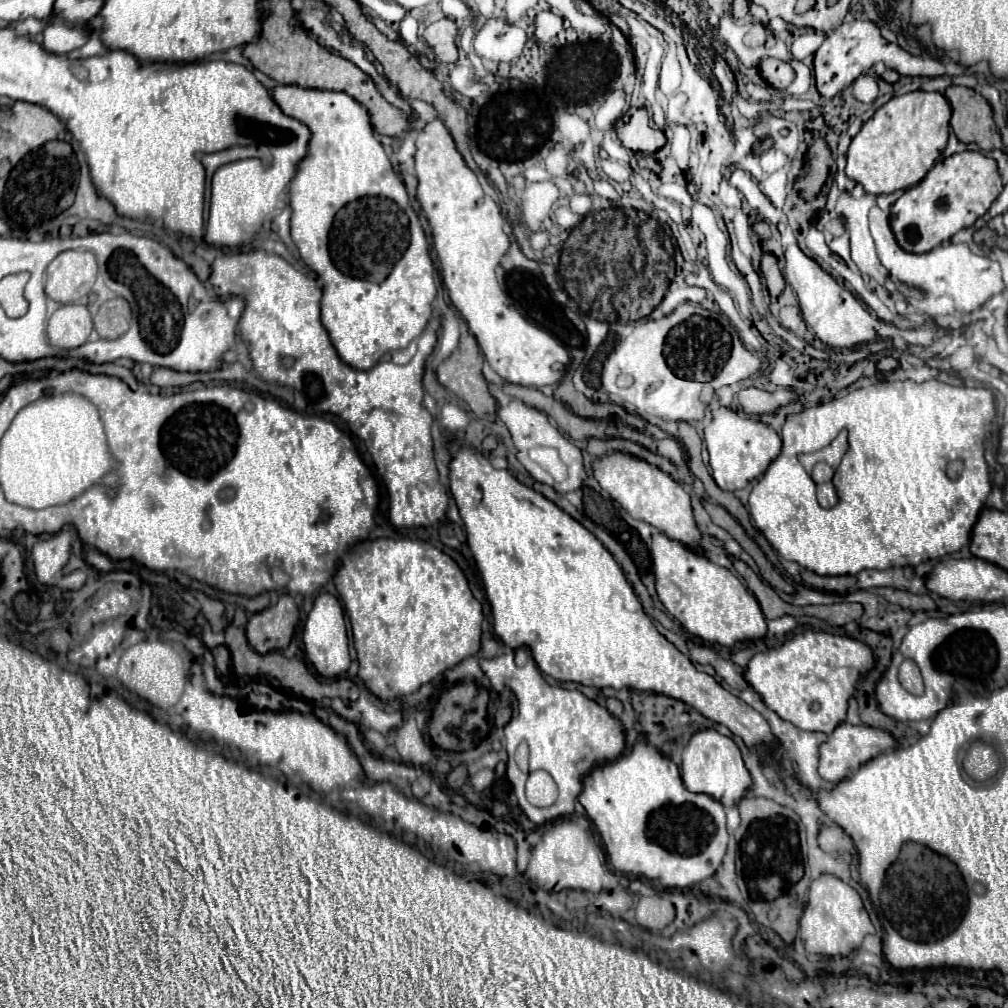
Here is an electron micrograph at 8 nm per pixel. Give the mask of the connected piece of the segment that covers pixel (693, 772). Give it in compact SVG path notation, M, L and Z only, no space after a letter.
M700 729L688 739L682 751L680 775L686 789L690 789L692 793L706 793L720 801L724 807L736 805L748 793L748 787L752 783L736 743L714 729Z

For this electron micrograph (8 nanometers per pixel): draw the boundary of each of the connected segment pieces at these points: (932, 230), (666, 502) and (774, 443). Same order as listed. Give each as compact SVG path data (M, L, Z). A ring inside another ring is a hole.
M964 151L938 161L918 185L906 189L892 205L890 225L898 245L910 253L936 249L940 243L950 241L960 229L972 227L976 219L990 209L1002 189L996 161L982 153Z
M612 451L600 459L594 459L592 471L600 487L606 489L612 499L616 499L632 517L654 525L658 531L674 541L684 543L686 547L692 547L700 541L700 531L694 525L694 515L690 507L690 495L668 473L634 455L620 451Z
M720 407L712 411L712 421L704 429L704 443L710 455L712 477L716 485L724 491L744 489L750 481L760 477L768 469L770 461L780 453L782 447L782 441L774 429L770 429L760 421L748 419L728 407Z

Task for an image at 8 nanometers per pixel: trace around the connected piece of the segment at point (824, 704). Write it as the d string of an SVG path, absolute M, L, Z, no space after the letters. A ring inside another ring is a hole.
M804 629L798 631L794 637L790 637L786 643L774 649L760 651L752 655L752 659L746 665L744 679L750 685L750 689L762 697L768 709L772 709L780 719L790 721L802 731L820 731L820 733L832 733L836 725L840 725L846 719L848 699L854 693L856 681L874 665L870 649L846 635L830 635L824 631L812 631Z

